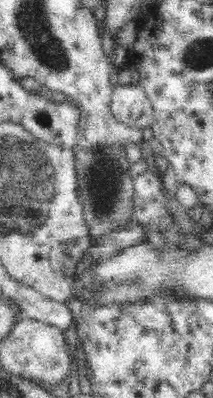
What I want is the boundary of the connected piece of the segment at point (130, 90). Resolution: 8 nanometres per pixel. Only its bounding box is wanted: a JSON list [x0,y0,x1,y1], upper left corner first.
[108,82,153,129]

